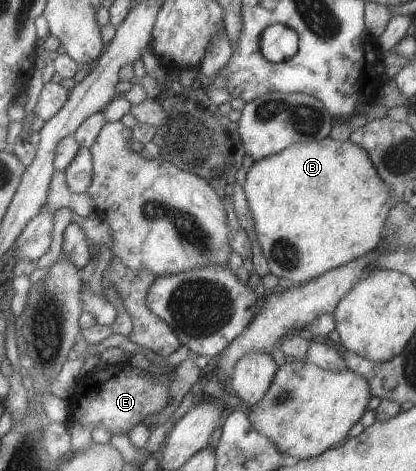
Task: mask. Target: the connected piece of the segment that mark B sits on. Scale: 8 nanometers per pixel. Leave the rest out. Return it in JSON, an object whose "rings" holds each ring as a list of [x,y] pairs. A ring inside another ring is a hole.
{"rings":[[[330,136],[313,143],[290,145],[275,155],[254,161],[246,171],[242,188],[270,274],[291,280],[292,284],[305,283],[373,251],[381,242],[391,205],[390,187],[379,177],[368,153],[349,140],[338,142]]]}

